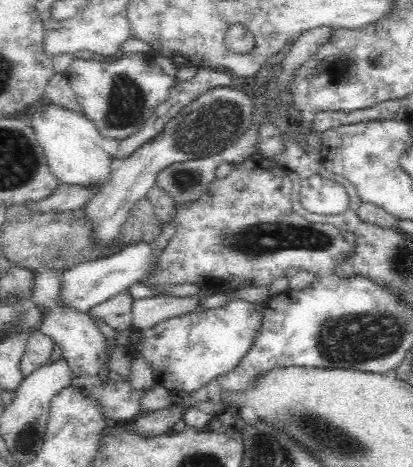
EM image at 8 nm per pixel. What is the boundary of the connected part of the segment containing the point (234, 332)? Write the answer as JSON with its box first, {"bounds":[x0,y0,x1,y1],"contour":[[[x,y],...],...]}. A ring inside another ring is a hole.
{"bounds":[136,298,264,394],"contour":[[[231,298],[230,301],[224,302],[217,308],[204,309],[202,312],[198,308],[190,314],[164,320],[157,324],[156,328],[142,332],[145,341],[142,346],[136,348],[138,350],[136,354],[143,355],[149,360],[155,373],[154,384],[160,384],[168,390],[183,390],[192,394],[211,380],[234,370],[244,356],[250,352],[256,340],[260,340],[262,330],[264,330],[263,308],[264,303],[256,304]]]}

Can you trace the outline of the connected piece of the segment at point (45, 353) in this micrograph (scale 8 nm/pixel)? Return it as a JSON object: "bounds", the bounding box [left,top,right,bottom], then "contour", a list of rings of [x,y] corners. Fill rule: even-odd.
{"bounds":[21,332,56,376],"contour":[[[42,332],[31,334],[24,346],[21,358],[21,369],[24,376],[28,376],[41,366],[50,364],[50,354],[56,346],[56,341]]]}

